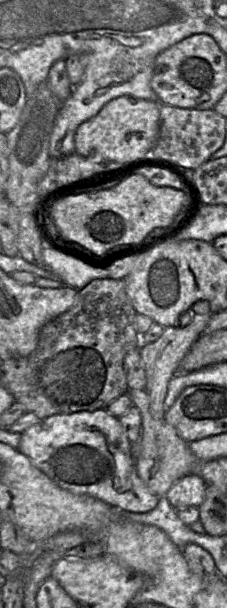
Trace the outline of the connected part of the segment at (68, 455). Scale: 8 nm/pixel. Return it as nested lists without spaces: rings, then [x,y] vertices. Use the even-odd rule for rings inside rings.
[[[106,409],[44,418],[21,434],[18,450],[59,487],[75,494],[98,498],[120,512],[146,513],[158,504],[160,497],[150,491],[138,476],[133,445],[124,434],[119,419]]]

